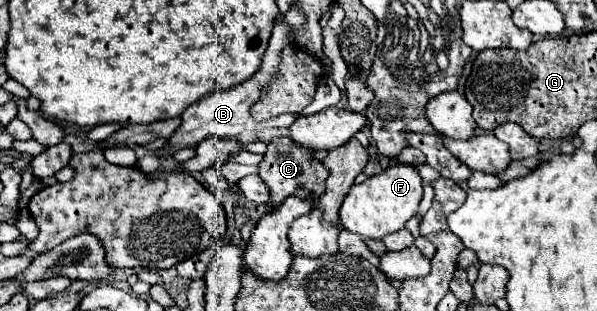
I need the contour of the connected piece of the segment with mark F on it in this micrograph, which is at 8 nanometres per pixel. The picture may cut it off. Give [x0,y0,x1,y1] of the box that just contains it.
[340,163,422,239]

